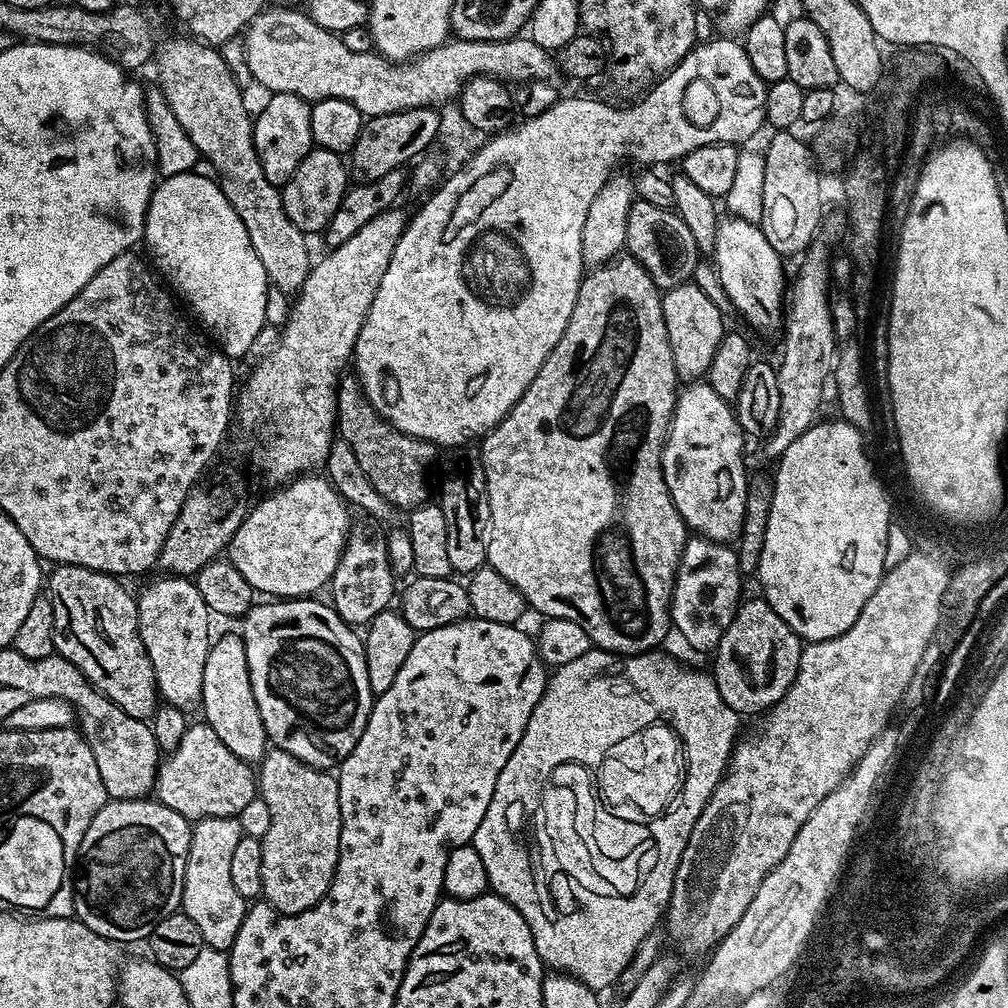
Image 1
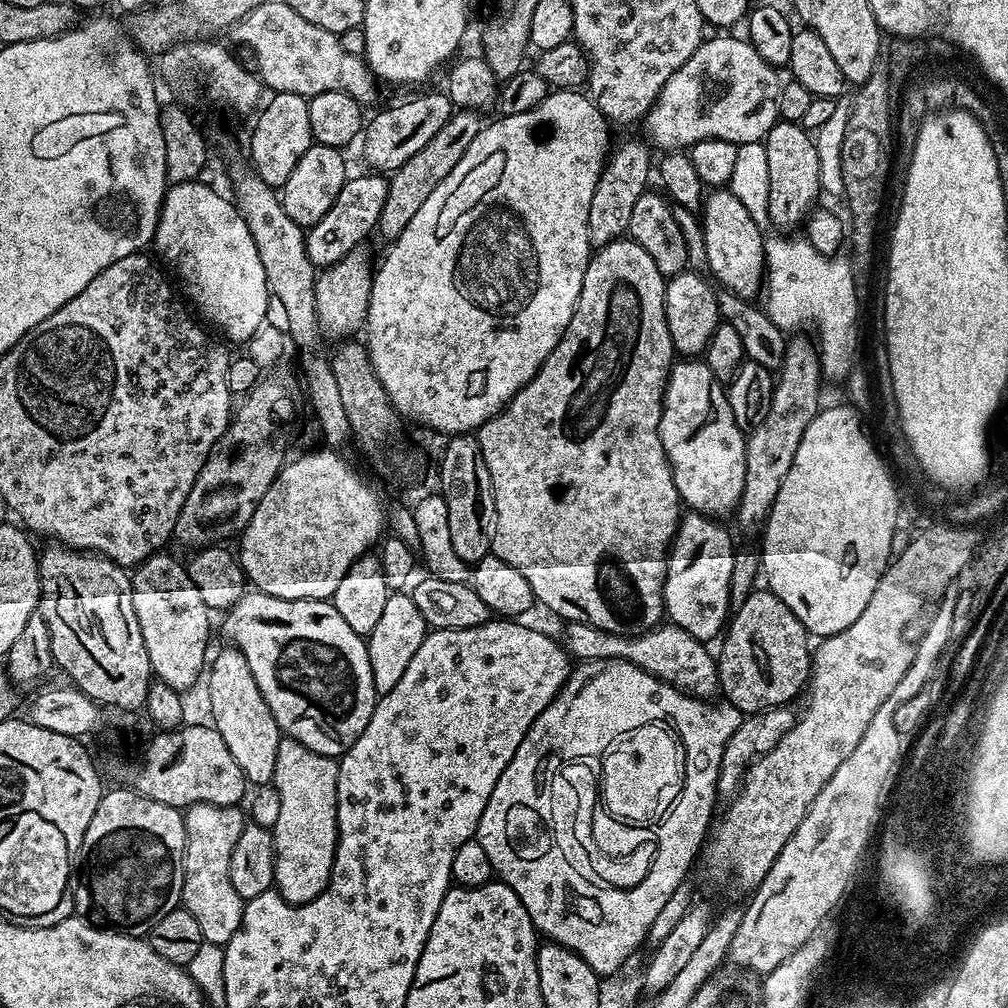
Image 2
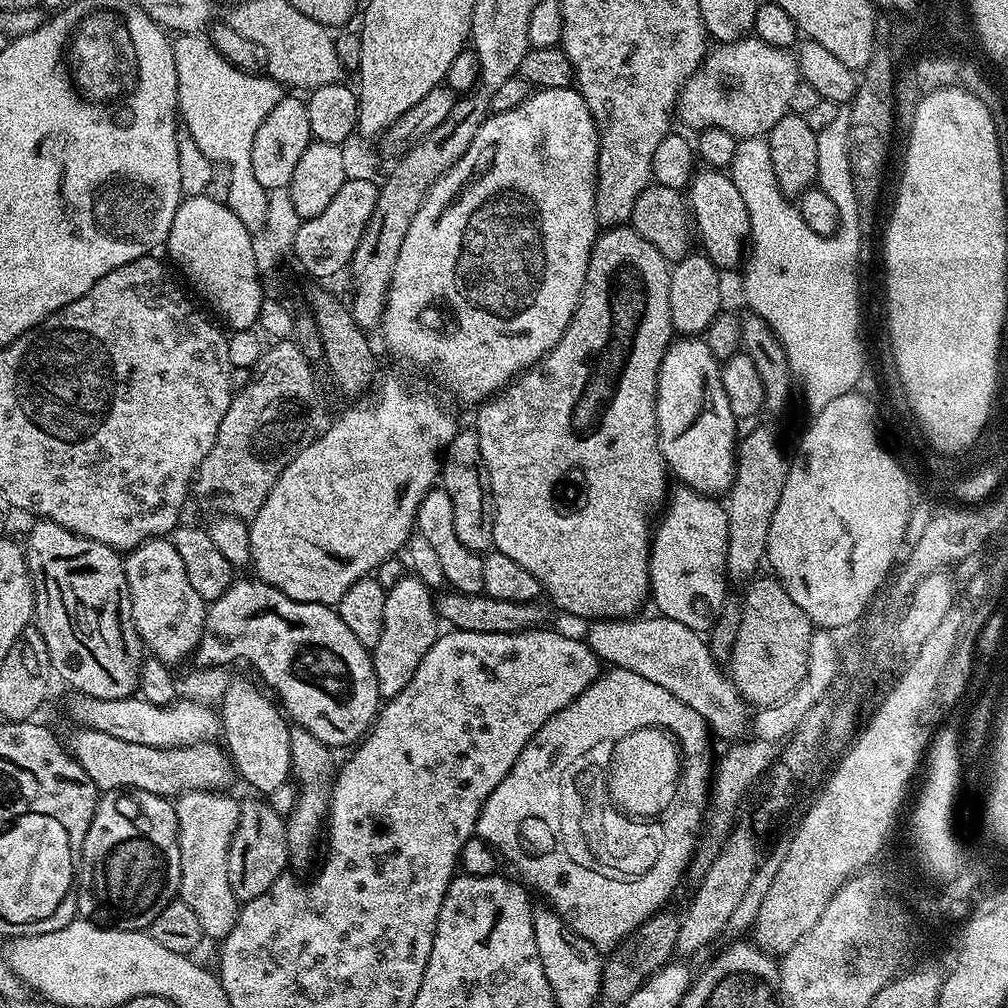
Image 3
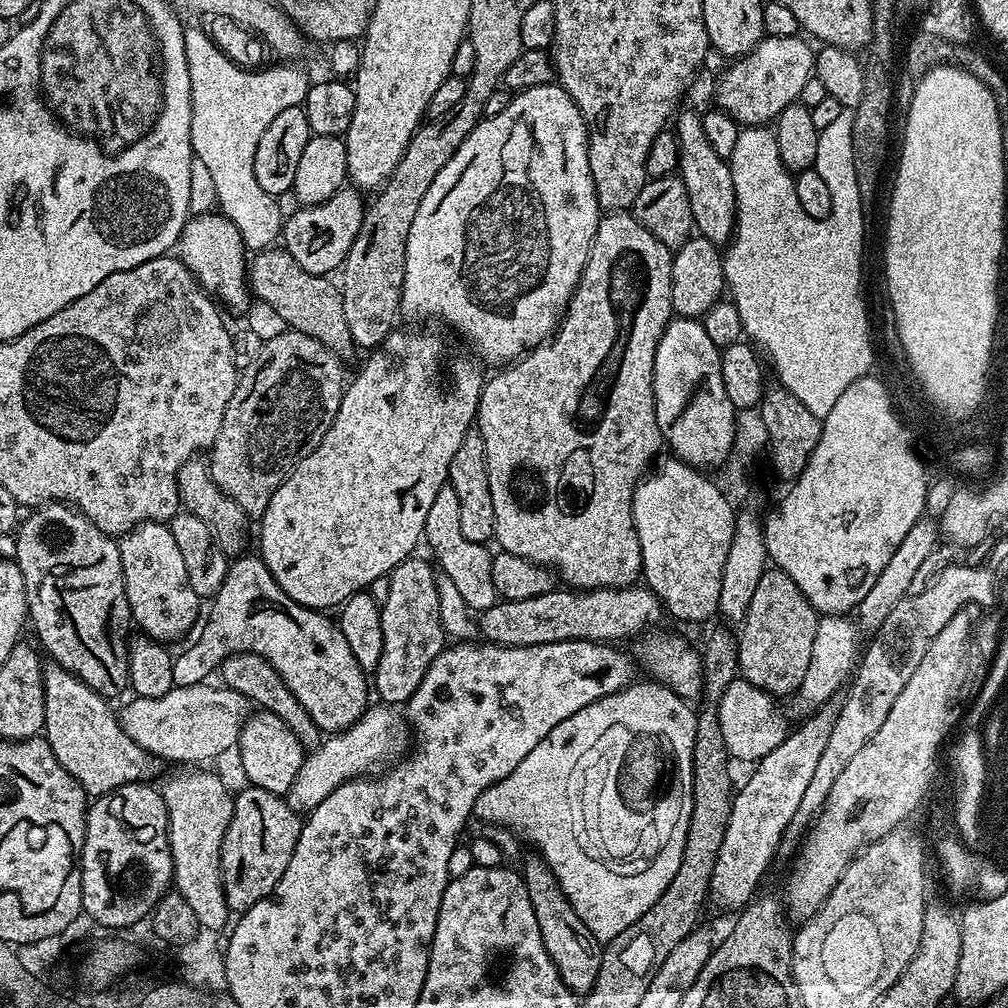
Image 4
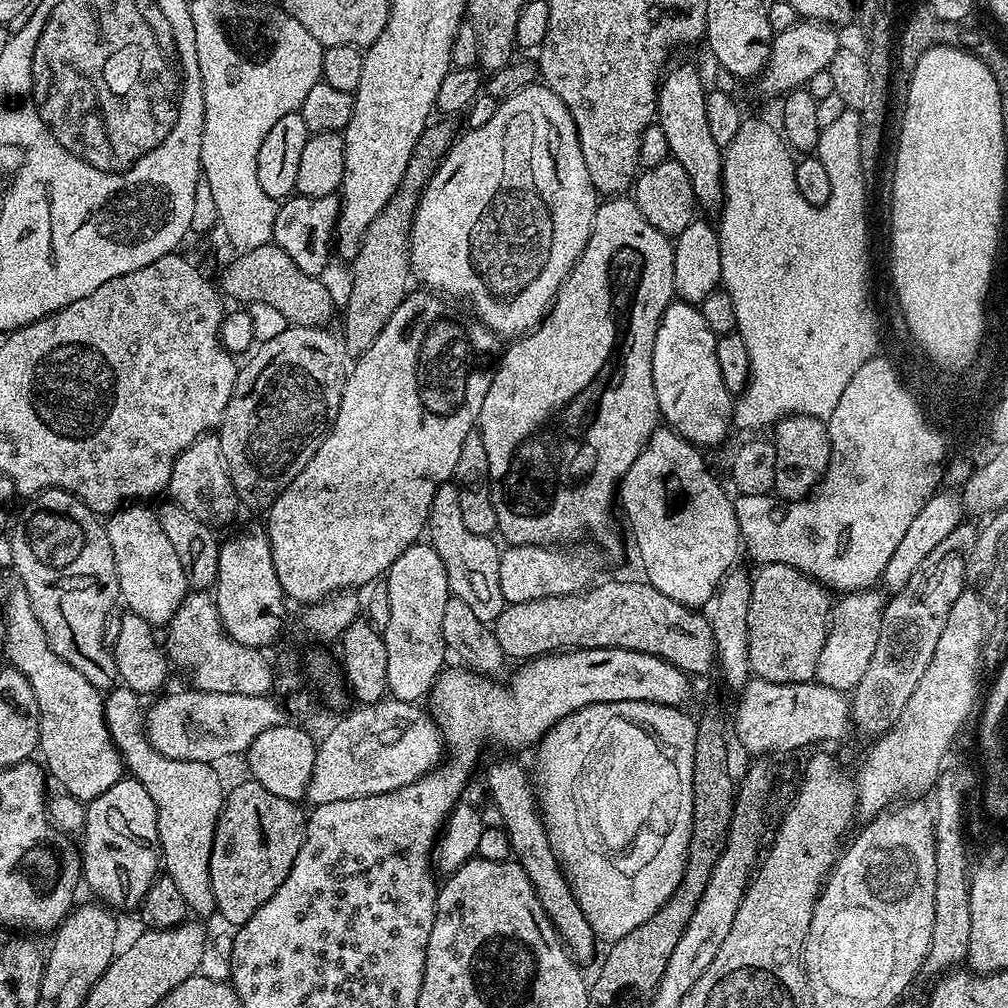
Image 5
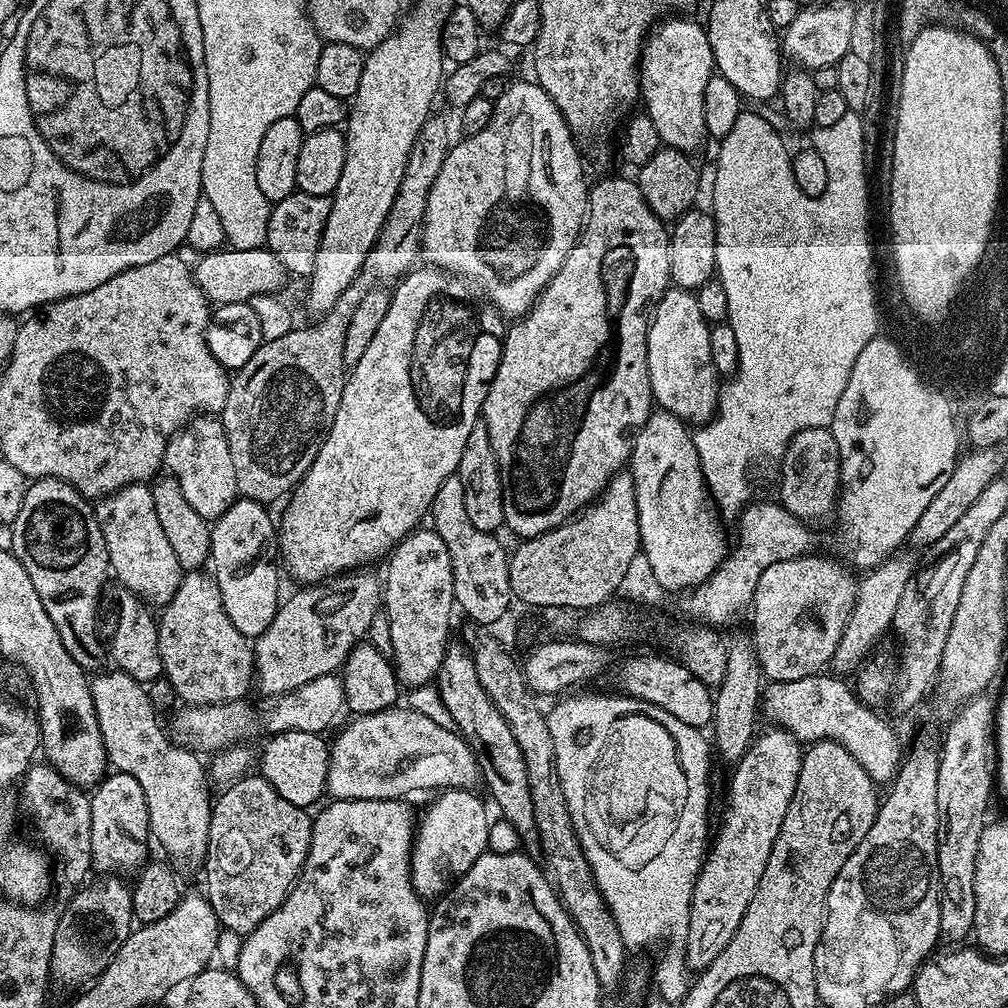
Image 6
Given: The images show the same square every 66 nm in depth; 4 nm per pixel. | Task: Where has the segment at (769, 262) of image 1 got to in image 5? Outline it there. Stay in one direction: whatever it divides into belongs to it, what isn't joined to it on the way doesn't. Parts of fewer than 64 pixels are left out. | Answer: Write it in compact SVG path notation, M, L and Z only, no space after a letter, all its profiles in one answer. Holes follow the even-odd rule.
M680 64L665 71L656 98L656 120L666 134L671 159L677 160L690 178L697 205L703 211L719 213L724 203L724 157L706 123L706 87L694 65Z

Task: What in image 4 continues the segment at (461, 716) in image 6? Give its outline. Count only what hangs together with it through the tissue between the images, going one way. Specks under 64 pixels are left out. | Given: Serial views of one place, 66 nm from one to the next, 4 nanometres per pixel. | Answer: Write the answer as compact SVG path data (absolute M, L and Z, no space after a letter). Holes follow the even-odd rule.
M531 854L524 860L522 875L524 885L530 894L530 906L534 906L534 914L538 918L538 930L542 930L542 942L566 986L571 992L587 994L594 986L594 978L598 978L598 966L602 966L602 944L586 930L586 922L574 914L574 906L562 894L550 866L543 856Z

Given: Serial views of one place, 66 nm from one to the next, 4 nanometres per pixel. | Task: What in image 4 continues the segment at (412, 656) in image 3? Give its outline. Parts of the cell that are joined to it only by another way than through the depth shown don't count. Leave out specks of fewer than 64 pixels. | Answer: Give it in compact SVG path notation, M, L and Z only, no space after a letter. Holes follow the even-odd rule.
M409 558L392 569L390 580L390 594L380 610L382 618L382 658L378 660L378 666L374 673L374 692L388 706L407 705L408 699L422 686L422 678L426 678L426 670L430 670L430 664L438 654L446 647L446 637L442 618L438 614L438 586L433 569L428 569L429 561Z

